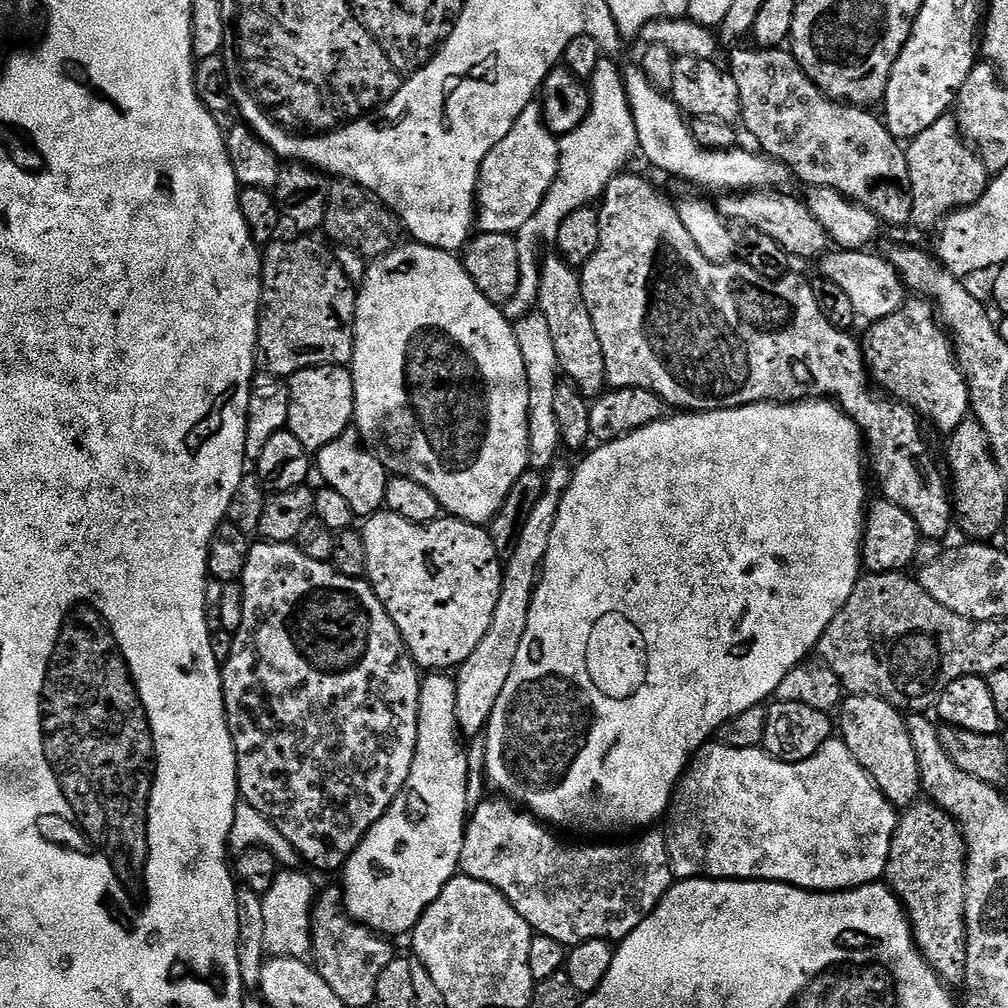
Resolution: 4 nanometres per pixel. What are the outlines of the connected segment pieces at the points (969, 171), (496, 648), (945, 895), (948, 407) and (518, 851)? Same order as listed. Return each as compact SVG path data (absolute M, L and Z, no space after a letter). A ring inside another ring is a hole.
M951 115L938 118L934 126L907 141L908 189L912 199L911 227L928 228L945 214L958 208L968 208L982 198L988 188L990 173L980 161L976 149L964 139Z
M525 534L518 538L514 550L506 558L506 563L502 568L504 577L498 594L498 604L494 606L494 616L490 618L490 630L486 630L486 638L478 642L474 654L466 658L466 662L460 665L454 676L456 722L461 737L479 737L487 728L488 719L494 710L494 702L498 702L498 694L502 694L502 686L506 686L506 678L510 678L510 670L514 670L514 658L518 654L522 634L526 634L532 594L536 590L538 573L546 558L547 549L547 535Z
M917 802L908 805L899 813L883 879L908 914L908 923L912 926L912 937L916 940L916 948L924 955L925 962L940 975L940 981L952 990L959 989L966 978L968 936L964 933L965 859L964 836L961 835L960 828L952 817L947 816L938 805L931 802Z
M912 298L905 303L904 307L899 308L894 314L890 314L886 318L881 320L871 321L867 325L868 333L862 336L862 353L864 355L864 366L868 369L871 379L874 381L877 389L883 390L891 399L904 404L905 407L912 409L916 413L917 417L929 420L938 431L944 432L943 434L951 434L952 431L958 427L964 420L969 419L970 405L972 403L972 393L968 386L968 381L964 378L964 371L960 368L959 359L954 351L953 341L950 339L947 331L942 327L937 313L934 311L933 305L924 298Z
M495 799L484 800L477 808L475 805L471 809L468 822L464 826L464 841L462 842L459 871L465 876L478 878L482 882L494 886L494 890L501 892L506 898L506 902L510 902L510 906L514 906L514 910L518 910L518 914L522 914L522 918L526 918L526 922L531 926L535 935L554 938L554 942L562 942L566 946L575 946L582 942L590 942L591 940L607 940L609 942L622 941L654 911L661 898L672 889L674 877L670 870L668 841L663 831L645 831L643 834L637 835L640 836L637 840L628 840L625 844L604 844L608 842L592 842L596 844L563 844L560 840L552 840L553 829L549 825L537 820L531 812L509 802L507 799Z

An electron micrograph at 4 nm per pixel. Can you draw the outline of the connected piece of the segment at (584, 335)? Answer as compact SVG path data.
M551 255L541 261L537 309L549 327L559 371L568 375L565 377L583 396L595 398L606 388L606 366L601 343L598 342L590 312L581 294L579 273L561 260L559 255Z

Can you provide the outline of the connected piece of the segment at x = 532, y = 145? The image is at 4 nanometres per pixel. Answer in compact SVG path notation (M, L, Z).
M533 102L518 114L510 134L486 154L476 183L476 219L481 233L516 234L542 206L550 186L556 181L560 165L560 146L544 125L539 103Z

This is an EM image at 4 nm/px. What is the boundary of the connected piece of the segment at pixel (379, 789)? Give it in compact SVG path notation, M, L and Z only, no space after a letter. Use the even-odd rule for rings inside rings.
M295 543L252 544L246 558L246 570L238 583L244 589L242 602L242 626L231 637L232 649L228 661L222 664L224 677L224 709L228 715L228 729L236 751L236 782L243 803L254 806L298 850L301 861L309 869L321 868L324 872L343 869L362 838L372 829L374 822L386 814L394 798L404 789L406 778L410 778L410 766L414 762L418 742L418 698L420 697L421 669L408 653L398 626L376 597L376 592L367 579L346 578L346 574L336 571L331 563L314 558L306 558Z

